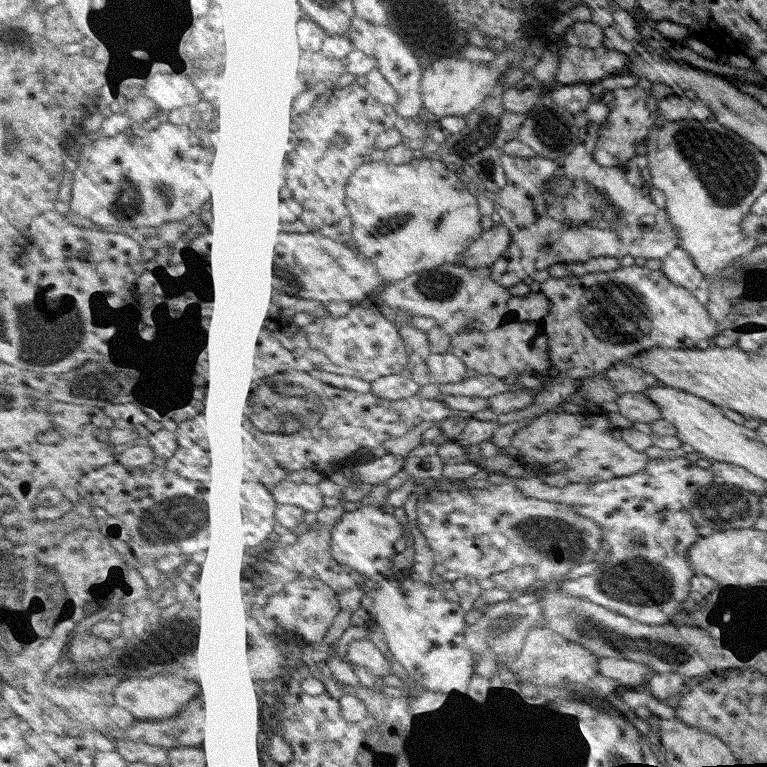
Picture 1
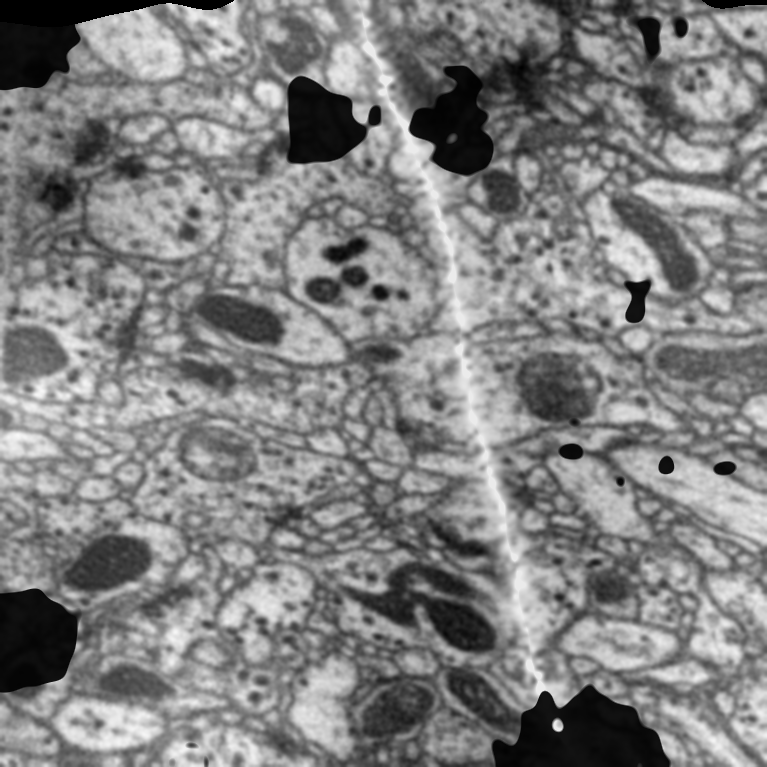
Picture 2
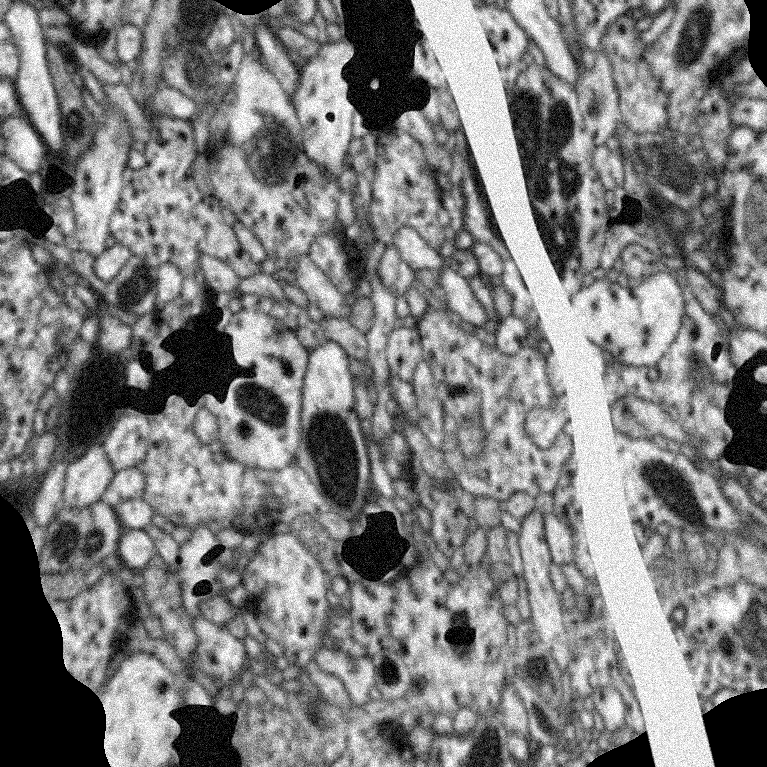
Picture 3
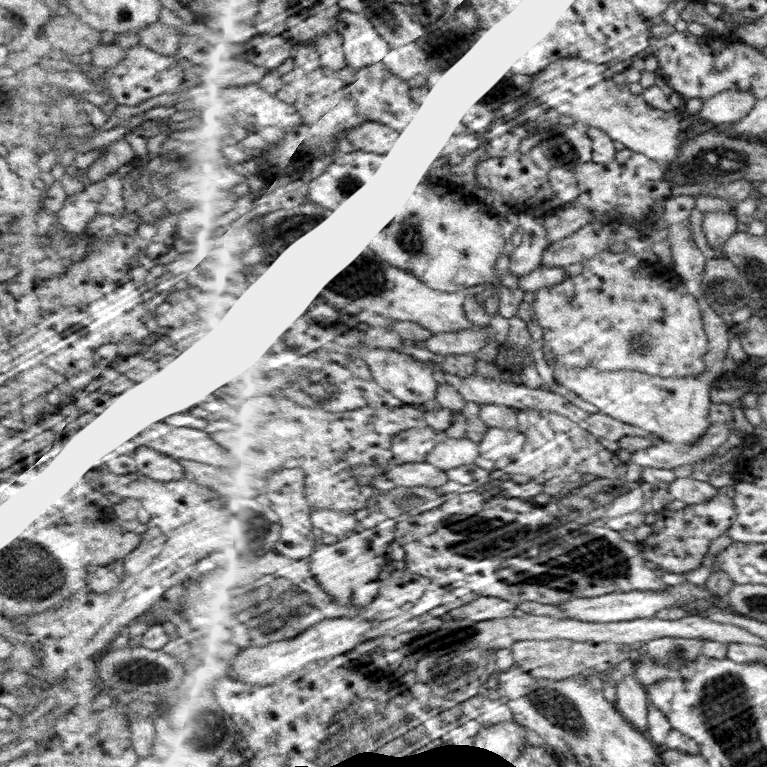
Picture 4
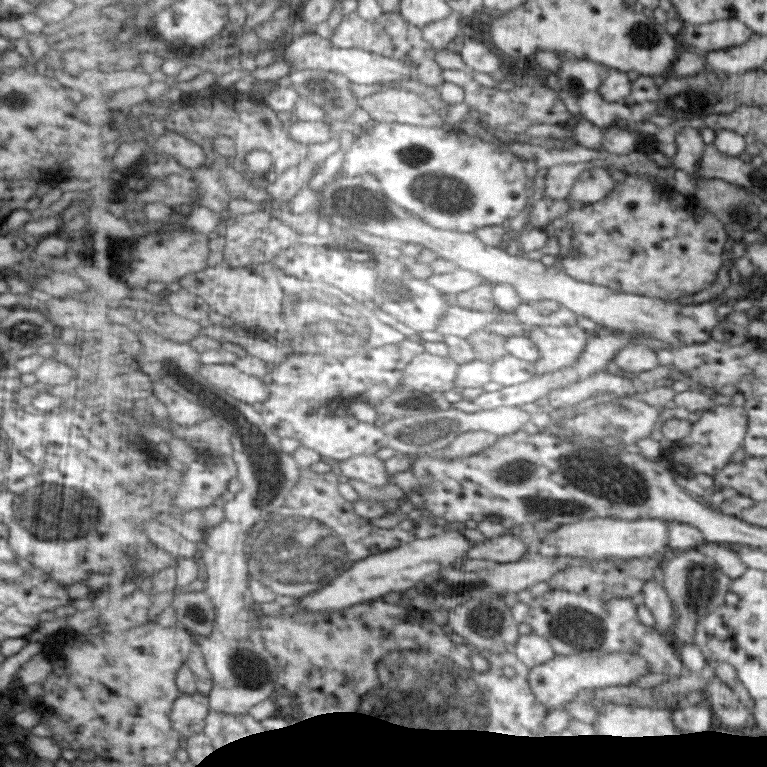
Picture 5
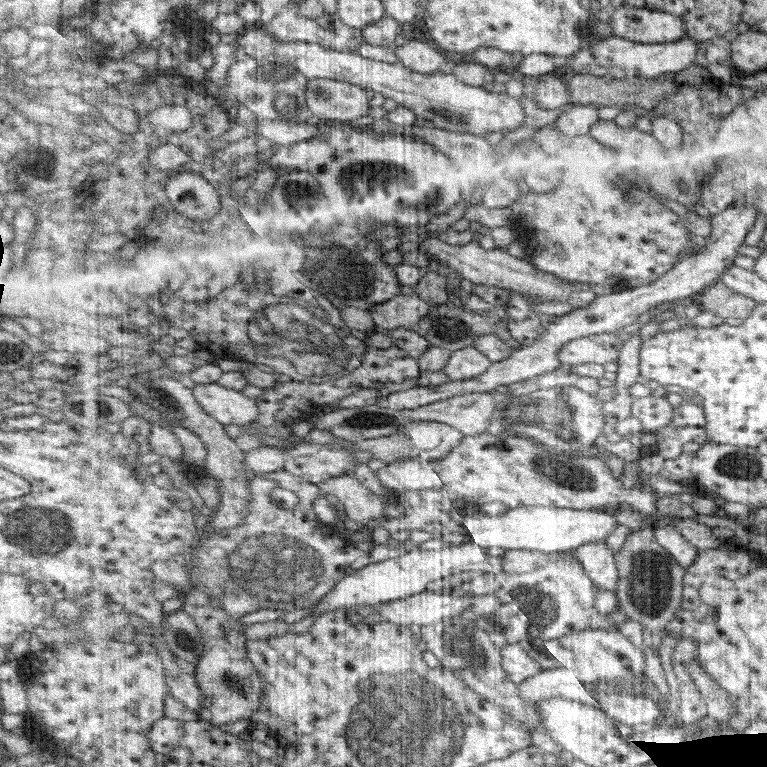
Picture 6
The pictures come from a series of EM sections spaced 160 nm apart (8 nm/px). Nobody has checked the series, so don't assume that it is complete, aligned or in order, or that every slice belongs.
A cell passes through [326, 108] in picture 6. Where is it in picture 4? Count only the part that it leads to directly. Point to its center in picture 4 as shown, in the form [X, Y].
[372, 137]

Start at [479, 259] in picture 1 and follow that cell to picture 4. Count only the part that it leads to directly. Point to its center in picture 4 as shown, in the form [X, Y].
[565, 223]

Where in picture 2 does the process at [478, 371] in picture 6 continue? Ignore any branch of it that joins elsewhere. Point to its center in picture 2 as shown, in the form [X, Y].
[415, 482]

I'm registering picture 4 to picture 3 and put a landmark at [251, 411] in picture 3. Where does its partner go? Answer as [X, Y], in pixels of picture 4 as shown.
[410, 213]

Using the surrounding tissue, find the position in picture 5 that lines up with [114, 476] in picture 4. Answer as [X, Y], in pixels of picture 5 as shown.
[147, 417]

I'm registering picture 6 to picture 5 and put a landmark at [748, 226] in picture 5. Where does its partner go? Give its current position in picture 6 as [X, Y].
[707, 216]

